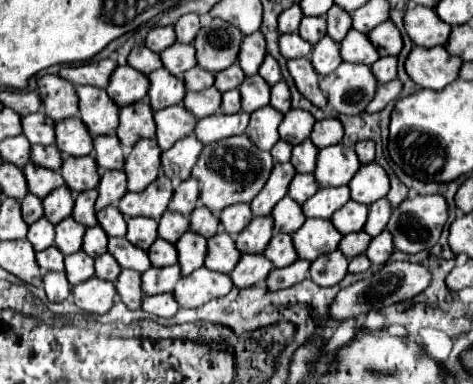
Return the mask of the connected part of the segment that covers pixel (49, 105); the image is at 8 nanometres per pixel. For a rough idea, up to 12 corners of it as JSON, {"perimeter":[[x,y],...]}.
{"perimeter":[[61,75],[37,83],[47,117],[77,117],[77,93]]}

